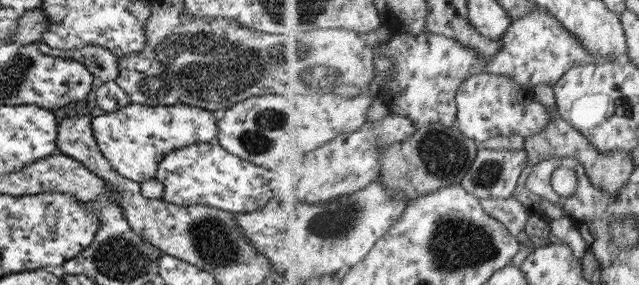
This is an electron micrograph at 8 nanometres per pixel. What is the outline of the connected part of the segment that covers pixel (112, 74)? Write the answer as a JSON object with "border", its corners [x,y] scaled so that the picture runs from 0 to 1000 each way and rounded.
{"border":[[[56,144],[58,168],[69,189],[81,200],[108,200],[127,221],[147,277],[147,295],[175,284],[183,267],[183,214],[171,172],[156,161],[131,161],[122,172],[85,172],[72,161],[66,144]]]}

